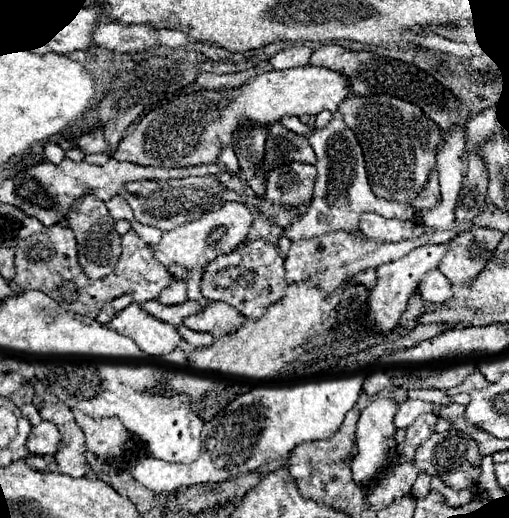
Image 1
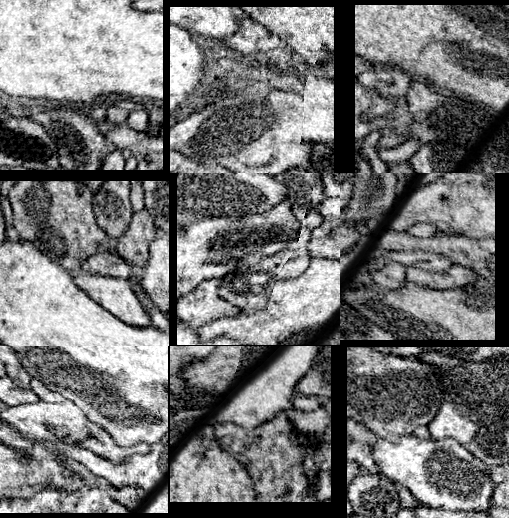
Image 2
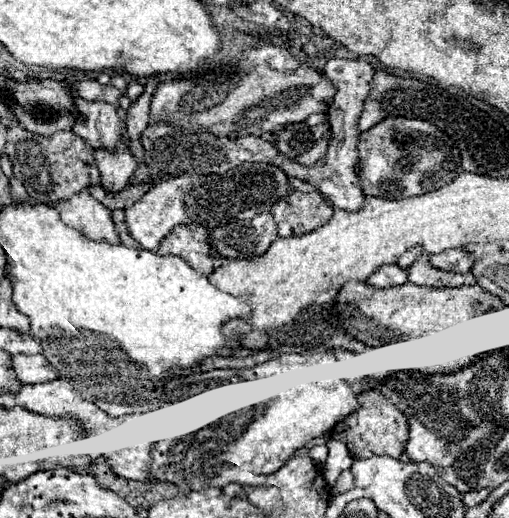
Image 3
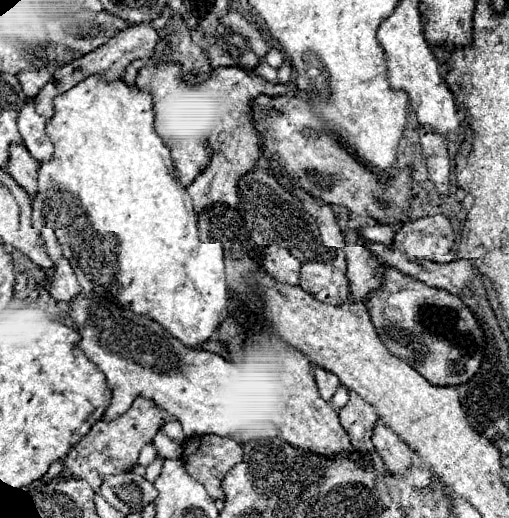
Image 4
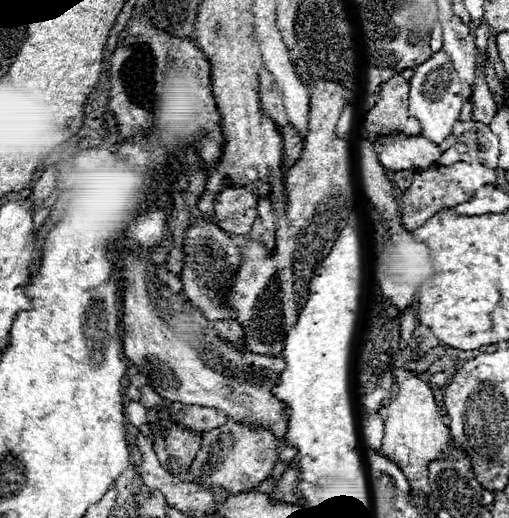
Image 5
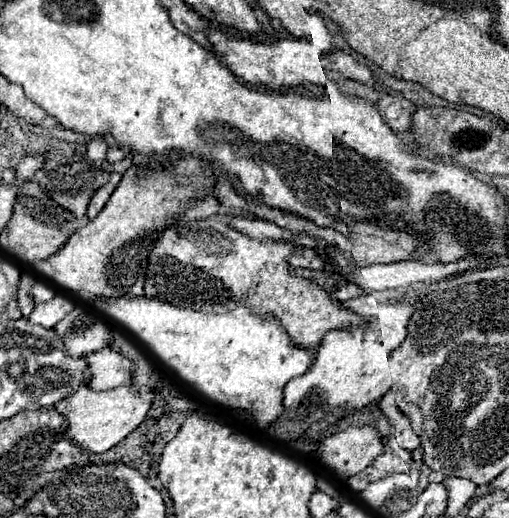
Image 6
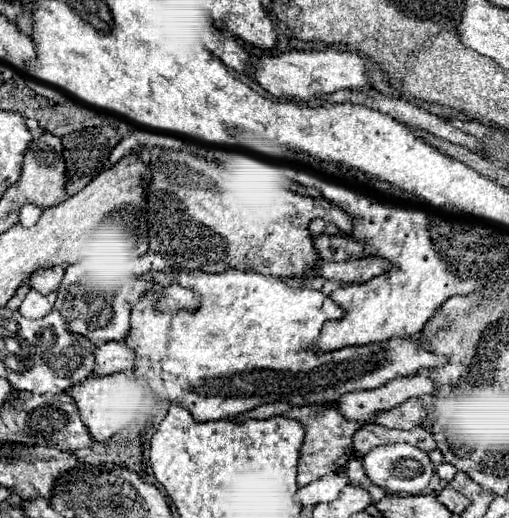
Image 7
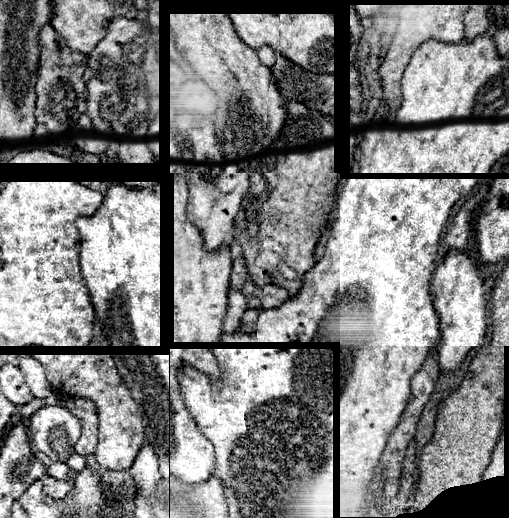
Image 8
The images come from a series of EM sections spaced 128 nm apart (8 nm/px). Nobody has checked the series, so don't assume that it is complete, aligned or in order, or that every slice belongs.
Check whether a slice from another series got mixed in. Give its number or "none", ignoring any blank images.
none

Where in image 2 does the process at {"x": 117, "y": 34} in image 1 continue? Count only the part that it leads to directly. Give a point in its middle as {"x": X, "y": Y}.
{"x": 246, "y": 39}

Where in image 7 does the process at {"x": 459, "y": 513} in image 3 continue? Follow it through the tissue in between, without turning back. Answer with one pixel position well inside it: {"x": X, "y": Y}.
{"x": 402, "y": 468}

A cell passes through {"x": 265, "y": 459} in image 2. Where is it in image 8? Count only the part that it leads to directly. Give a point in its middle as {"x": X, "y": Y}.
{"x": 91, "y": 374}

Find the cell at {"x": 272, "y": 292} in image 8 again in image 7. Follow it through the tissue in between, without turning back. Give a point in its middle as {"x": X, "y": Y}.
{"x": 318, "y": 227}

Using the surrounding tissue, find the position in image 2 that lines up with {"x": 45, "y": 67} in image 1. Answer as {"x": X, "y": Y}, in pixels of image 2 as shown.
{"x": 126, "y": 17}

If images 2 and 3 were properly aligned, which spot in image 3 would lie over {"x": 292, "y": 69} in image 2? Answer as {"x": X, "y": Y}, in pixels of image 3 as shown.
{"x": 285, "y": 31}

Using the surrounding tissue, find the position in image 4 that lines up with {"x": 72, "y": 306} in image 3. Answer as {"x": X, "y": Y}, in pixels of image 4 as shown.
{"x": 86, "y": 165}

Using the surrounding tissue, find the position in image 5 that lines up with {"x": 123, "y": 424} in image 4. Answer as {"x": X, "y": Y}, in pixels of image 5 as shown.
{"x": 445, "y": 200}

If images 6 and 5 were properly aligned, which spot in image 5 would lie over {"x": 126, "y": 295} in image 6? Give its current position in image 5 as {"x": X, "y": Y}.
{"x": 288, "y": 379}

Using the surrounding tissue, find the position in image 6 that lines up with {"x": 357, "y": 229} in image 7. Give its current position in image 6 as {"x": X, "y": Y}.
{"x": 346, "y": 267}

